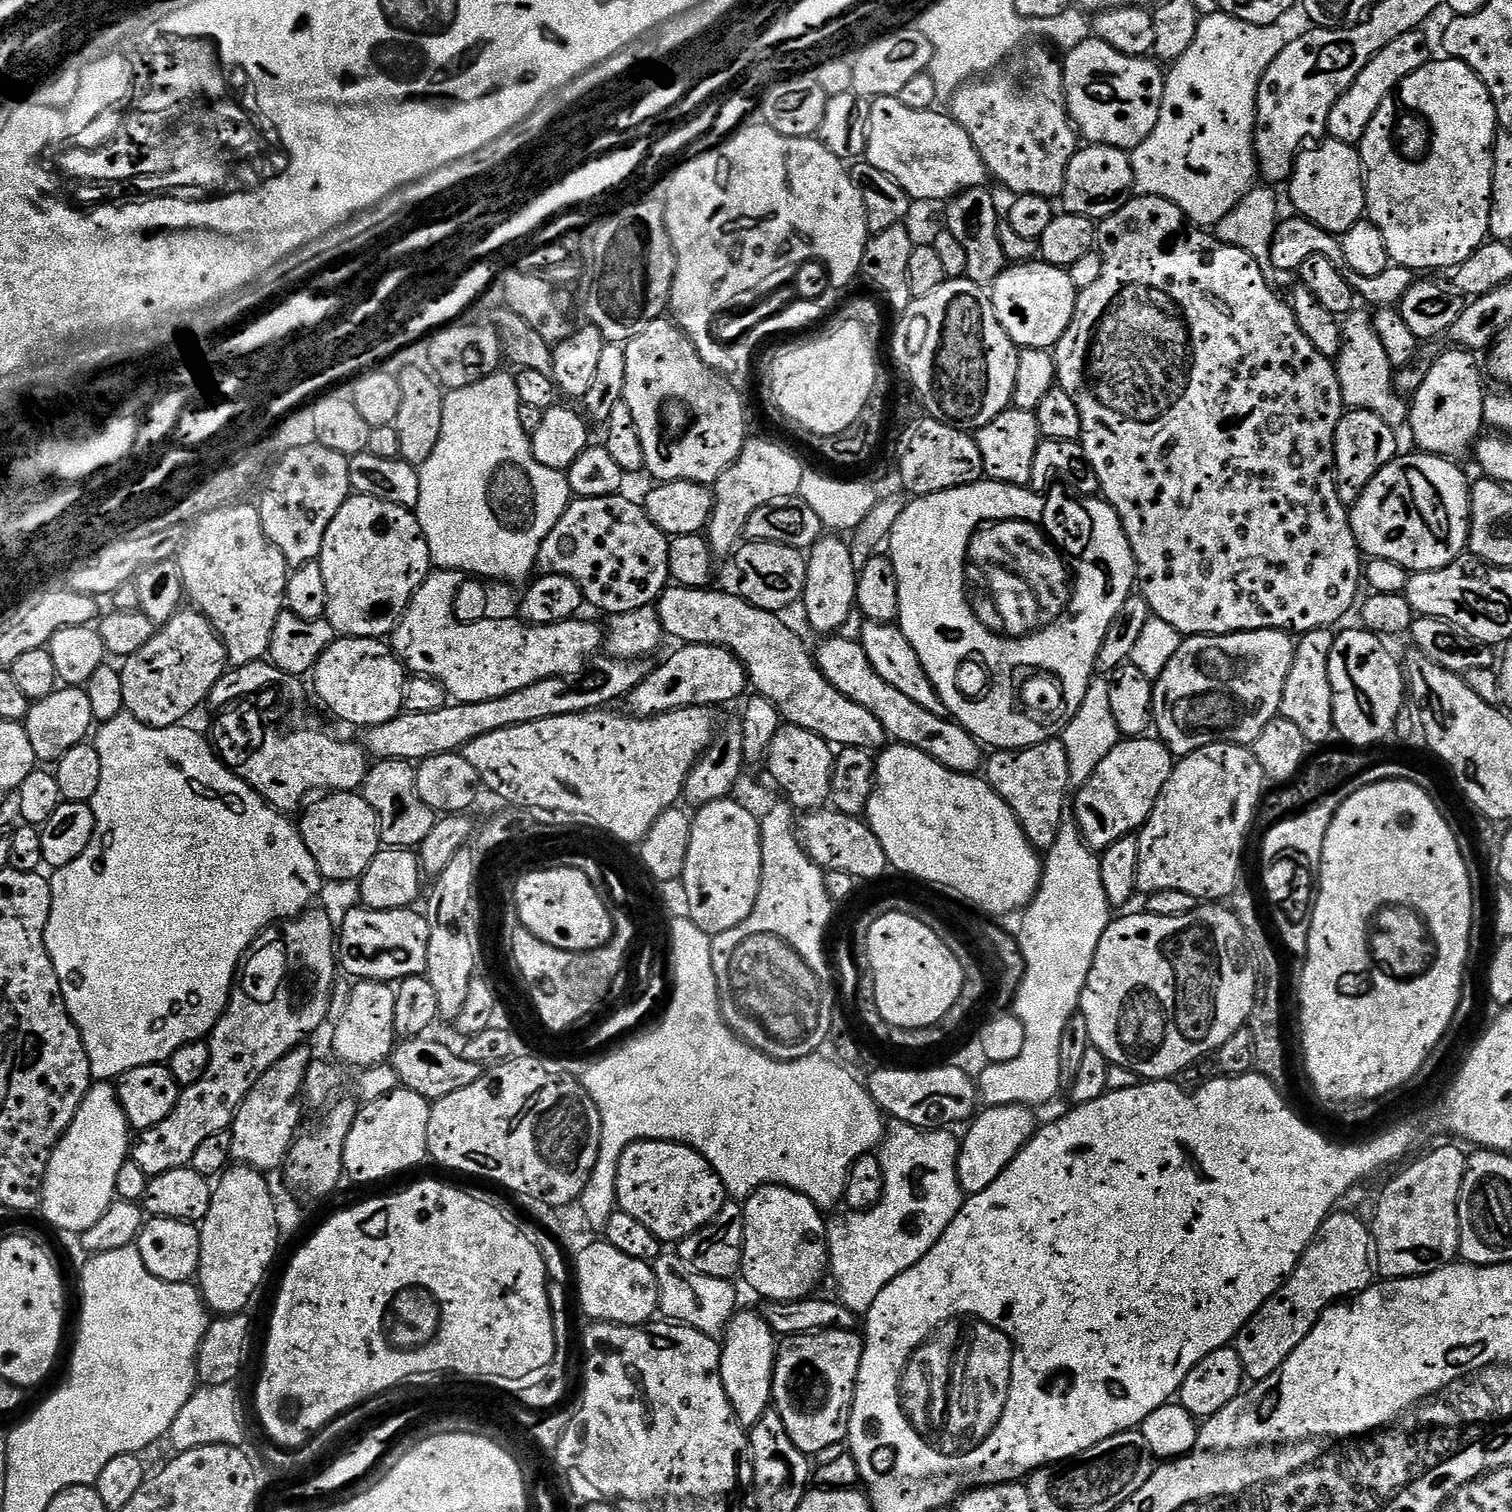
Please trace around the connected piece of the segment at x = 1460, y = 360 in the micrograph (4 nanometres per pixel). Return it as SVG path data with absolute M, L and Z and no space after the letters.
M1449 347L1449 352L1444 352L1432 365L1427 365L1424 381L1411 397L1408 410L1407 427L1412 428L1412 436L1416 439L1415 446L1421 453L1438 455L1449 458L1469 455L1470 449L1475 445L1484 428L1484 398L1486 387L1480 377L1480 368L1476 365L1477 357L1467 348Z

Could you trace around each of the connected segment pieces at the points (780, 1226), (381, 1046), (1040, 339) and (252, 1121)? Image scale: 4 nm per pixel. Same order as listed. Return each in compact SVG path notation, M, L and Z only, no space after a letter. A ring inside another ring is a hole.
M766 1184L758 1191L752 1193L743 1201L742 1207L744 1209L744 1221L746 1222L746 1230L744 1231L744 1249L742 1250L742 1262L740 1263L740 1270L742 1273L742 1280L745 1280L758 1295L764 1296L765 1301L769 1300L801 1300L803 1296L811 1296L817 1291L816 1288L820 1284L820 1279L826 1276L830 1265L828 1263L828 1225L821 1209L816 1207L814 1201L806 1198L801 1192L796 1192L793 1188L784 1188L781 1184Z
M362 980L355 986L357 988L349 994L348 1005L345 1006L332 1036L336 1039L335 1059L345 1060L346 1063L353 1064L356 1070L360 1070L385 1063L398 1044L394 1022L397 989L379 980Z
M1016 262L1005 267L1003 274L997 276L990 285L990 295L994 314L998 314L998 322L1002 322L1002 330L1006 330L1009 338L1016 343L1017 349L1021 348L1047 348L1055 349L1056 343L1066 334L1070 322L1075 320L1076 297L1078 289L1070 278L1067 270L1057 264L1043 262Z
M308 1046L291 1048L287 1054L246 1094L246 1098L240 1103L236 1116L232 1120L230 1129L232 1134L232 1158L236 1164L246 1164L249 1168L280 1168L284 1157L288 1154L293 1140L296 1139L301 1127L300 1108L296 1105L296 1099L301 1099L304 1091L304 1079L308 1068L314 1062L314 1055Z

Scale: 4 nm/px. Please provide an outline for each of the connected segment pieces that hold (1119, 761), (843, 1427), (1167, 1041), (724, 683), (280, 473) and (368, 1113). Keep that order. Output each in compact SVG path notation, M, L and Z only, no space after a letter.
M1121 738L1114 746L1114 750L1110 750L1110 754L1106 754L1106 758L1102 758L1102 762L1098 762L1094 774L1090 774L1088 781L1079 785L1077 792L1080 793L1077 796L1075 793L1074 796L1074 804L1076 800L1074 822L1080 827L1080 832L1084 835L1084 842L1089 848L1103 850L1124 836L1139 833L1144 823L1150 818L1150 814L1172 773L1174 757L1163 740L1159 738L1148 739Z
M830 1328L787 1337L779 1345L772 1379L774 1410L786 1422L786 1434L805 1454L827 1453L848 1438L848 1413L856 1393L858 1370L862 1366L864 1337L859 1331Z
M1220 902L1201 903L1192 912L1178 914L1174 918L1162 918L1161 916L1120 916L1108 925L1108 929L1102 934L1102 942L1098 942L1098 950L1094 954L1094 962L1090 974L1086 978L1086 986L1080 995L1079 1015L1086 1018L1088 1027L1088 1039L1091 1047L1102 1050L1106 1054L1108 1063L1117 1064L1123 1068L1134 1070L1145 1081L1172 1080L1176 1078L1183 1068L1191 1066L1195 1060L1203 1058L1207 1052L1215 1053L1221 1046L1231 1038L1234 1033L1243 1029L1248 1022L1248 1015L1252 1013L1254 998L1256 997L1257 969L1244 968L1244 948L1246 941L1242 922L1231 907Z
M686 644L665 664L657 663L652 673L639 684L630 697L631 711L637 716L661 716L679 708L728 704L749 687L750 681L743 664L727 648L709 644Z
M317 443L290 448L283 454L285 456L277 462L276 469L268 476L268 485L265 486L260 500L258 499L258 507L262 518L262 530L266 534L266 538L280 551L282 558L286 558L289 566L295 566L320 559L326 530L330 526L330 522L334 522L334 514L338 514L338 510L342 510L342 506L352 492L350 470L348 469L349 457Z
M403 1086L377 1100L367 1101L357 1111L350 1134L346 1134L344 1176L356 1184L376 1184L427 1161L431 1109L432 1104L422 1094L414 1094Z

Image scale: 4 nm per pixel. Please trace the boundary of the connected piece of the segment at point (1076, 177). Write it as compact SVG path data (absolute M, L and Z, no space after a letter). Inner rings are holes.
M1088 144L1070 158L1070 166L1066 166L1066 182L1058 200L1064 203L1063 211L1067 215L1085 216L1099 222L1122 210L1133 192L1131 155L1123 148Z

